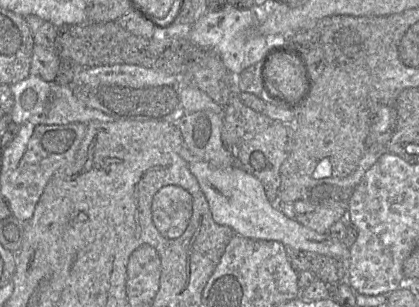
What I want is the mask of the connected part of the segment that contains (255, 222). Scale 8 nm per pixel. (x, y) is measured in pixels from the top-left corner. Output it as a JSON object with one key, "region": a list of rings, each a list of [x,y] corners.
{"region":[[[185,145],[180,149],[180,156],[189,164],[217,224],[230,227],[235,235],[244,238],[277,241],[286,248],[330,256],[348,264],[350,250],[342,241],[333,239],[328,233],[317,233],[275,209],[267,198],[262,183],[256,177],[233,165],[226,168],[213,167],[193,155]]]}

